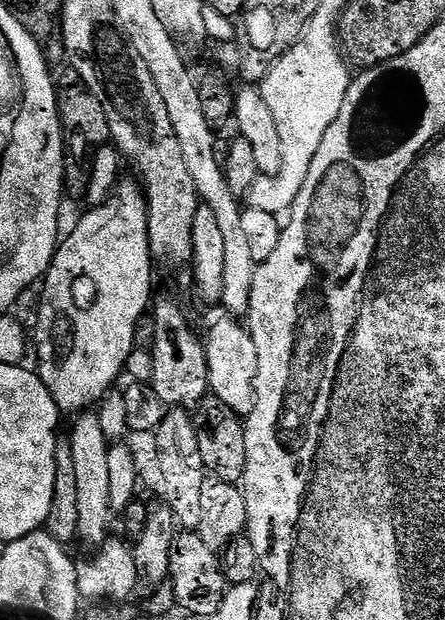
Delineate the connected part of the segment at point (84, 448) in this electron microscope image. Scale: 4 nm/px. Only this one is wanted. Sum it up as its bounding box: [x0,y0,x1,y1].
[68,413,112,548]

